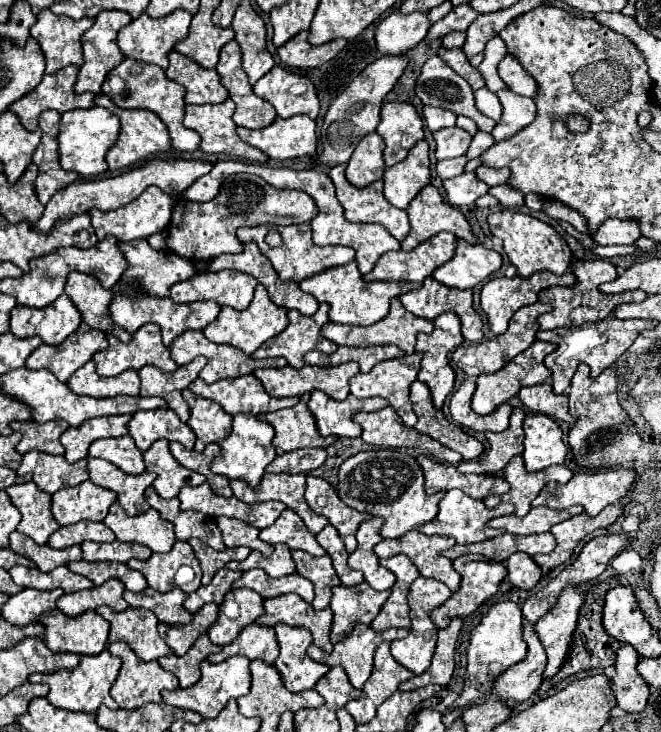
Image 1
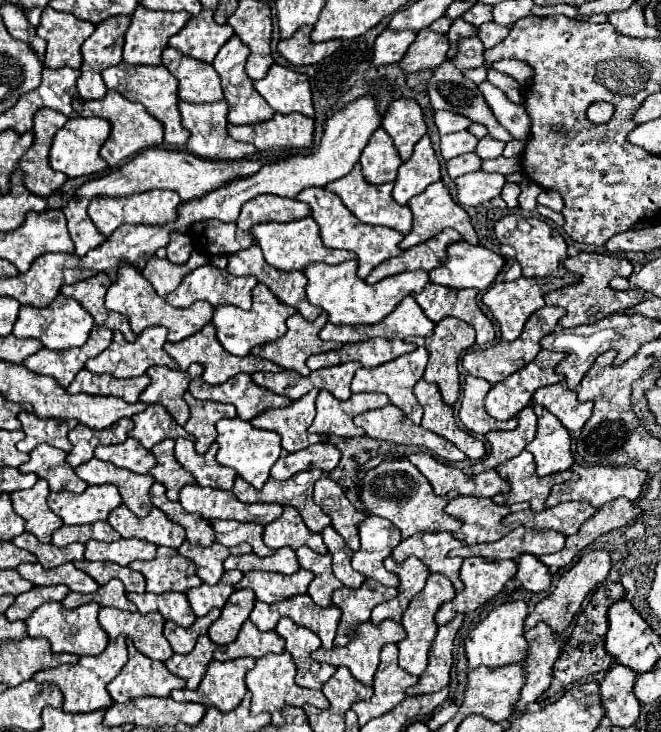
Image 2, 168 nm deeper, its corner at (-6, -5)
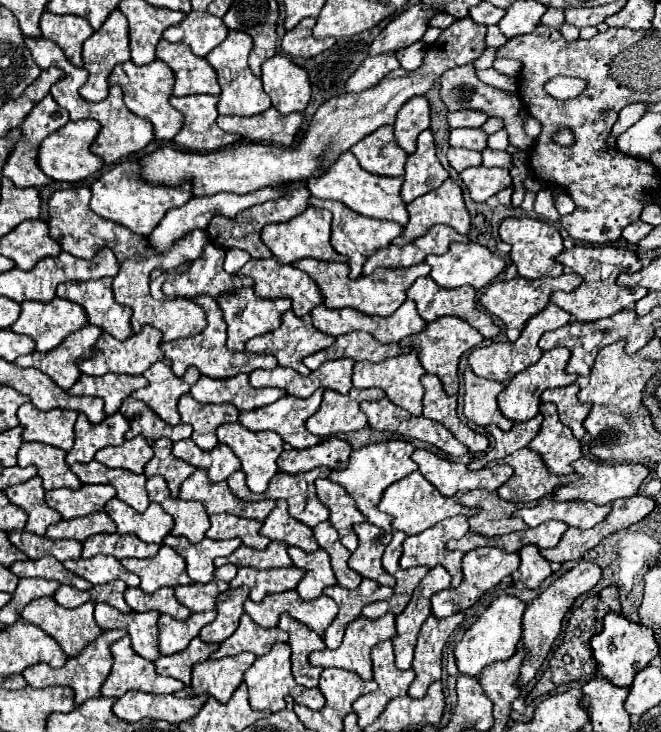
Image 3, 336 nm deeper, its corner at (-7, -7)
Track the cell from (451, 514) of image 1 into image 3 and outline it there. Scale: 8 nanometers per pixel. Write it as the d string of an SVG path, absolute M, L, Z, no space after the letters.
M478 488L478 490L466 492L460 498L460 504L468 508L478 508L478 514L468 518L468 526L472 534L494 538L494 536L504 536L504 534L528 528L524 520L514 518L514 512L518 510L518 506L502 500L496 492Z

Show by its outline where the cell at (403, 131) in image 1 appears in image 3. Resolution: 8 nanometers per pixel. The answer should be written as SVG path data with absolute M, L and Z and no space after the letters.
M416 96L408 100L394 122L394 136L398 146L406 152L412 154L416 150L416 138L422 130L430 126L430 106L424 96Z

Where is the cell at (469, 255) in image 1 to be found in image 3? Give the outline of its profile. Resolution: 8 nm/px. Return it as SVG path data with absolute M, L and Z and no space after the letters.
M454 242L446 254L442 254L442 256L428 256L426 262L432 268L430 278L438 286L442 286L442 288L458 288L458 286L470 284L476 290L482 290L484 286L488 286L506 266L504 260L498 254L494 254L486 246L480 246L480 244L474 244L474 242L466 242L466 244Z

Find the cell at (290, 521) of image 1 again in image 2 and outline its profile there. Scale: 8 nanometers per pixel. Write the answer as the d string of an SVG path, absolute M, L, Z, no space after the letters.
M283 506L283 514L265 526L263 542L273 550L283 546L289 546L293 550L297 550L299 546L309 546L319 554L327 552L321 534L311 532L305 522L301 522L301 516L293 506Z

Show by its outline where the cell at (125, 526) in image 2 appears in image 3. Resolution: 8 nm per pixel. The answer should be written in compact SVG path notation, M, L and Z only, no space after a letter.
M112 498L104 512L116 522L118 534L136 534L142 542L162 544L172 532L172 516L168 516L160 504L150 504L146 512L136 512L118 498Z

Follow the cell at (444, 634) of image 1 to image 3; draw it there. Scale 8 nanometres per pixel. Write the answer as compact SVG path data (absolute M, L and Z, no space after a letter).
M452 614L448 618L434 618L430 616L420 630L420 638L416 644L416 654L412 668L416 672L416 678L408 690L408 696L412 698L424 698L426 690L432 682L442 678L442 650L452 632L460 626L464 620L464 614Z

